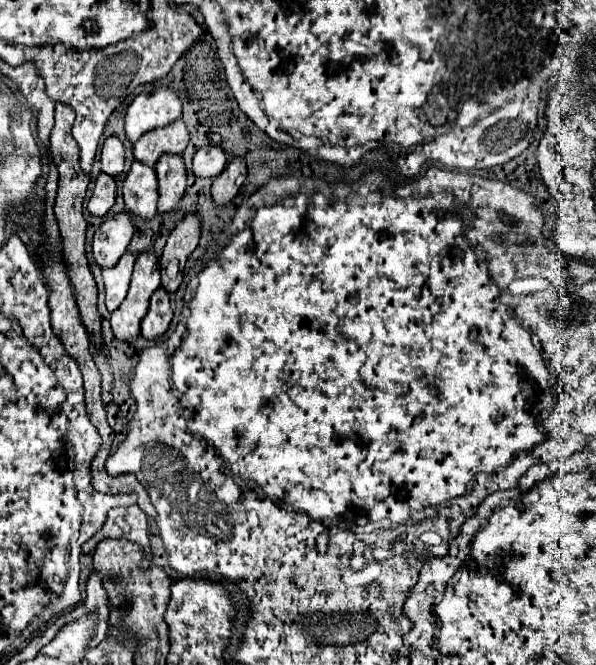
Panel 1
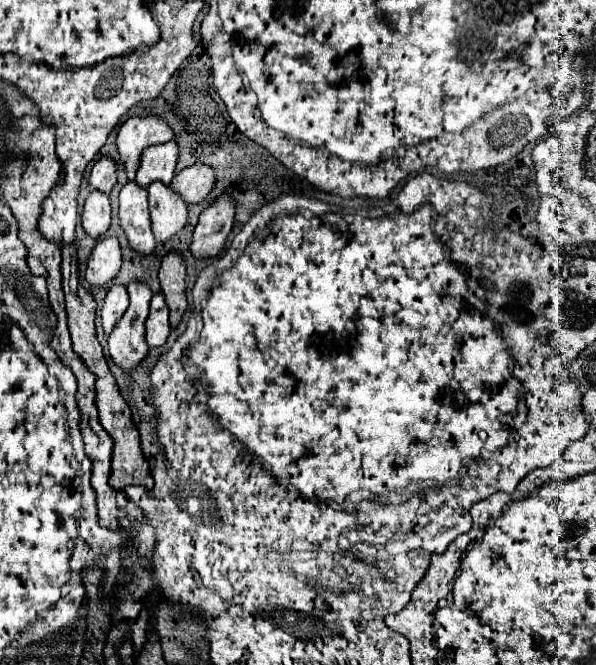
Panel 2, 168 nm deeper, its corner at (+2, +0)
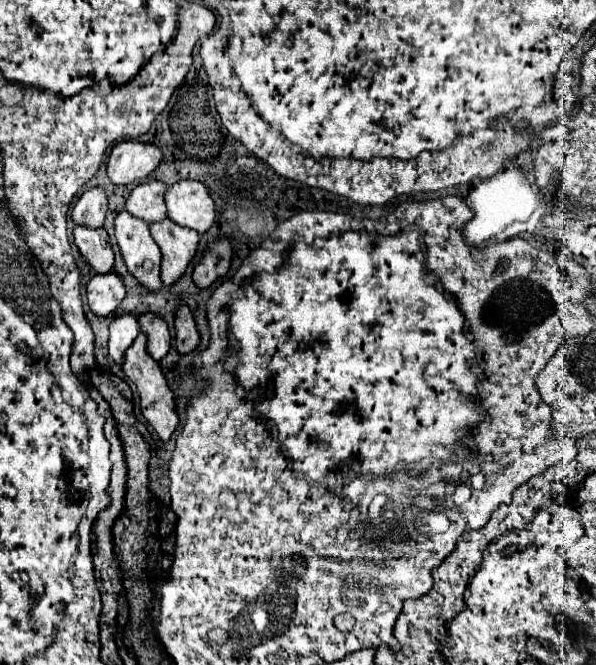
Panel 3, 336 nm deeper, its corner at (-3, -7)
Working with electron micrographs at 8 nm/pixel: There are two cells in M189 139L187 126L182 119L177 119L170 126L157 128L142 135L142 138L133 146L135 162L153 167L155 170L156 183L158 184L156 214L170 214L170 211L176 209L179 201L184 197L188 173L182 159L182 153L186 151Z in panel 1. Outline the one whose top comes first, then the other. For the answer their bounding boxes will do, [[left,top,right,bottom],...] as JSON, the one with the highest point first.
[[133,119,189,167],[154,154,188,214]]

